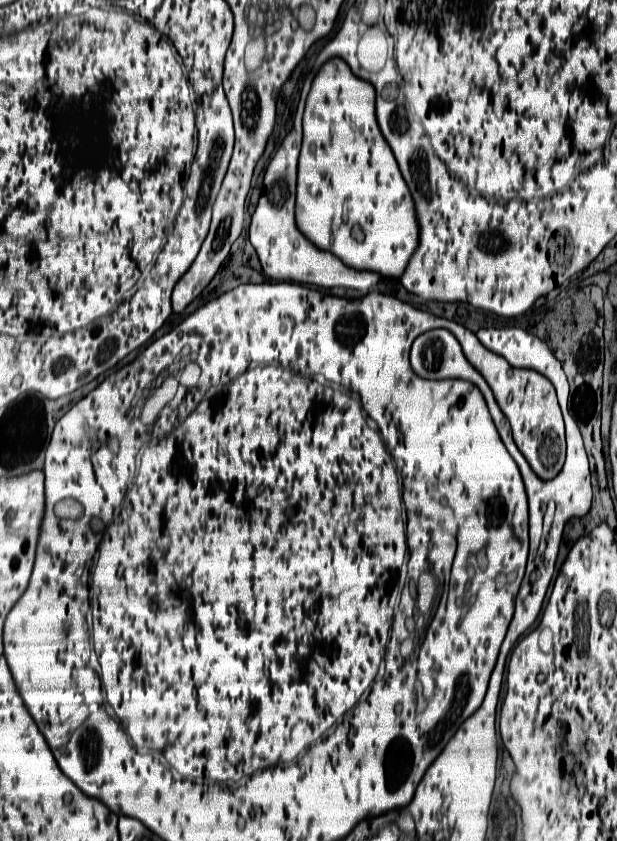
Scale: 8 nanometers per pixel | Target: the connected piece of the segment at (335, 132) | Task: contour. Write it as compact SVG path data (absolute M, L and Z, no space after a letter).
M330 58L316 74L310 94L306 98L306 108L304 108L304 140L302 140L302 150L300 150L300 158L298 158L298 186L296 186L296 226L298 230L320 250L332 252L336 258L340 258L346 266L354 268L354 270L372 270L378 272L382 276L388 278L400 278L402 272L406 270L410 258L416 252L416 246L420 242L420 224L416 218L416 206L412 200L412 194L408 190L408 184L404 182L398 162L388 146L388 142L382 138L378 120L376 120L376 90L370 82L358 78L350 66L346 62L342 62L342 58Z

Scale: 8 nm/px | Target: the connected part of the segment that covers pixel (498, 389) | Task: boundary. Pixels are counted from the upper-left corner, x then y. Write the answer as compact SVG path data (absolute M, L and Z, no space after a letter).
M492 362L492 366L488 366L488 370L478 370L478 372L484 376L488 386L492 388L500 410L508 418L518 450L528 460L530 468L538 474L538 438L546 438L546 434L542 436L542 434L538 434L538 430L544 430L544 428L552 430L550 426L554 426L554 430L558 430L562 434L562 442L564 442L564 422L562 422L554 386L550 384L550 380L546 376L542 376L534 370L512 368L508 362Z

